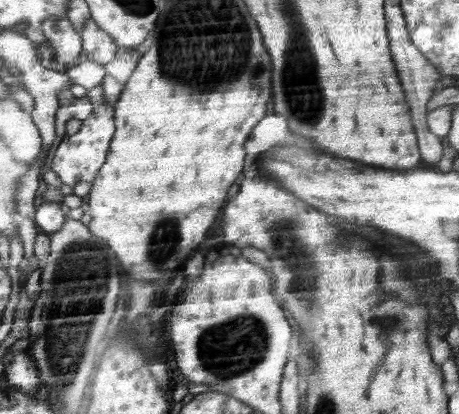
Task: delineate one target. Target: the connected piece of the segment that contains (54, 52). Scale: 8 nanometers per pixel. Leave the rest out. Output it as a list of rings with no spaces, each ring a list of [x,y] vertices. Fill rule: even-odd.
[[[68,16],[50,18],[43,26],[43,30],[47,38],[44,47],[47,60],[54,59],[68,67],[81,62],[81,57],[85,54],[83,34],[74,28]]]

